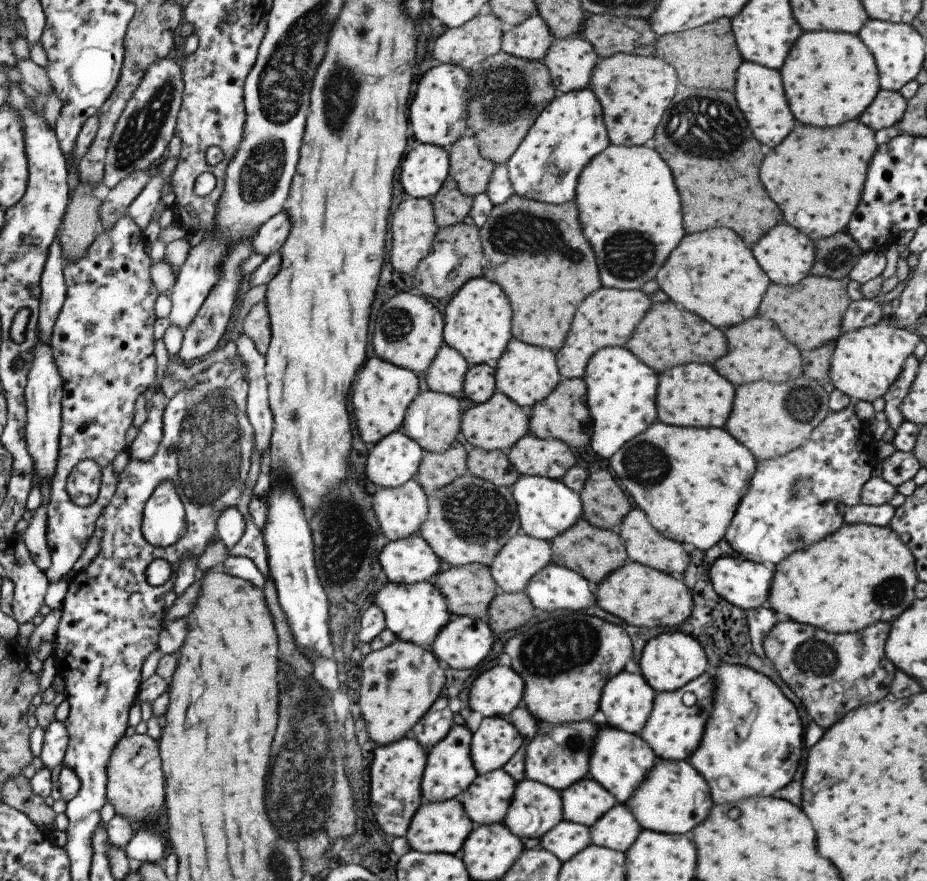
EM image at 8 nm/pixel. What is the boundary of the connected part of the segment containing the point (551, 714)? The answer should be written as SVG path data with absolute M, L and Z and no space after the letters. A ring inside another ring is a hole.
M575 611L525 626L521 633L507 639L502 652L511 658L511 670L523 681L521 704L527 712L541 725L564 725L587 721L595 714L601 688L623 670L631 656L632 644L617 623Z

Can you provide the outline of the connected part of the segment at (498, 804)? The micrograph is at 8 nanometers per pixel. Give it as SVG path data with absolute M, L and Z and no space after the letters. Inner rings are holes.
M495 769L477 775L461 794L454 796L454 799L462 804L463 810L475 826L501 823L515 783L503 769Z

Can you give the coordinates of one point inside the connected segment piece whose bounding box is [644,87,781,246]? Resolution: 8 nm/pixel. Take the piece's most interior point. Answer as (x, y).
(715, 172)

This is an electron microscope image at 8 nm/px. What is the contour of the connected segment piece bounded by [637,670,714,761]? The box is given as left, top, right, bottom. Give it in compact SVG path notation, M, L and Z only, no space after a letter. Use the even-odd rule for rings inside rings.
M706 670L677 690L656 693L651 710L645 719L645 724L637 734L655 753L657 758L687 761L689 755L697 748L703 726L705 726L710 715L713 691L714 676L710 673L710 670ZM685 692L692 692L695 695L695 703L692 706L683 705L681 695Z

